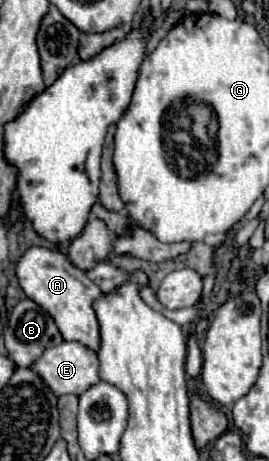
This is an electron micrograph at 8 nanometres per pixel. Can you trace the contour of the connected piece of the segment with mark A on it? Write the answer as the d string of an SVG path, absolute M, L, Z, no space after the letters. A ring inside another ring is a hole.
M30 247L18 261L16 275L24 293L50 313L64 341L78 341L84 347L98 351L100 325L94 313L94 301L102 297L102 291L86 277L84 271L76 269L64 253L50 251L44 247Z

